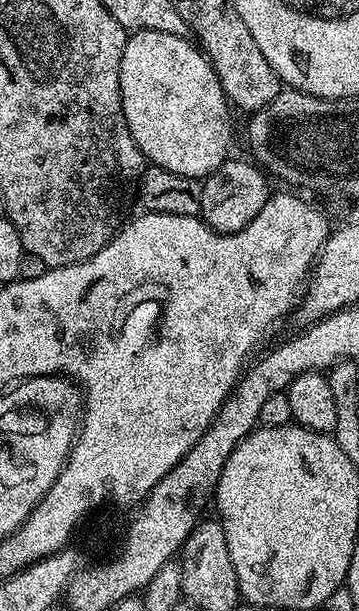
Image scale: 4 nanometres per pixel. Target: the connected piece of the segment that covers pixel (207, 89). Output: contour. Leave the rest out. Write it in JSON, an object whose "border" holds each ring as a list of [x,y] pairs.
{"border":[[[143,30],[134,32],[125,41],[123,58],[121,59],[121,97],[123,98],[123,114],[127,118],[127,126],[131,130],[131,138],[135,138],[137,149],[145,155],[149,164],[157,164],[161,168],[171,170],[180,176],[192,176],[194,178],[204,178],[210,176],[220,164],[225,163],[229,152],[229,139],[233,136],[233,128],[229,125],[229,112],[231,105],[225,98],[225,92],[221,89],[219,78],[215,74],[209,57],[201,51],[196,43],[190,42],[183,36],[167,34],[159,30]]]}

